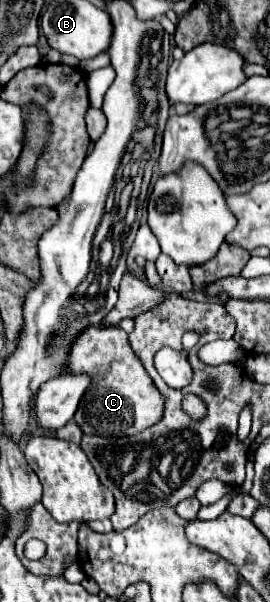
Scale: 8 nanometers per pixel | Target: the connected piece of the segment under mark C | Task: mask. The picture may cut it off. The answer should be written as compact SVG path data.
M92 326L84 328L68 350L66 372L82 372L92 378L88 392L84 394L76 424L84 434L96 436L132 436L154 426L164 412L164 400L154 388L148 372L142 368L138 356L128 348L128 334L120 326Z

